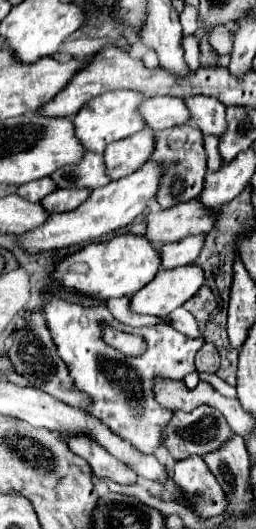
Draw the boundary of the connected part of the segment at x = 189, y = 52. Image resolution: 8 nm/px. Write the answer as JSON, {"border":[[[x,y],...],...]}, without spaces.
{"border":[[[194,34],[190,36],[182,36],[182,47],[184,50],[184,59],[190,70],[196,70],[200,66],[200,42]]]}

